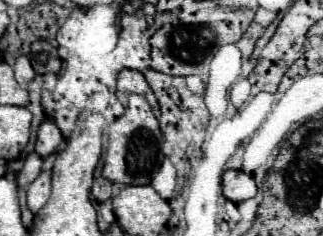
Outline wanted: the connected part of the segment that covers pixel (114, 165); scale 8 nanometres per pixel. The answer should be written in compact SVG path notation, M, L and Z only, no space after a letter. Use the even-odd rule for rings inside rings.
M129 94L129 106L109 128L109 144L105 152L103 178L121 184L151 184L153 174L163 162L159 120L153 116L149 102L141 94Z

